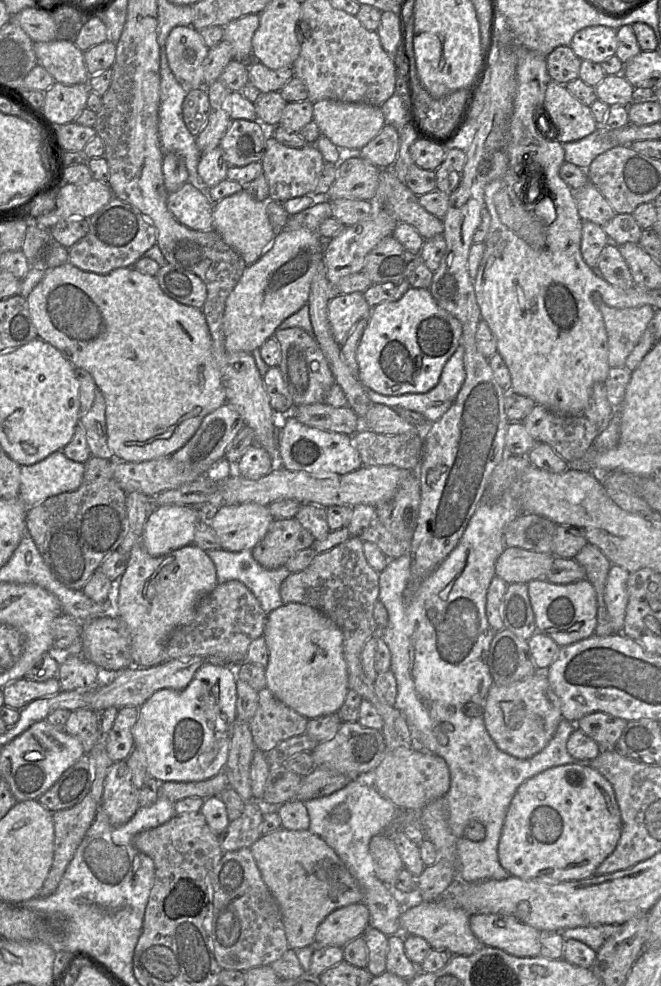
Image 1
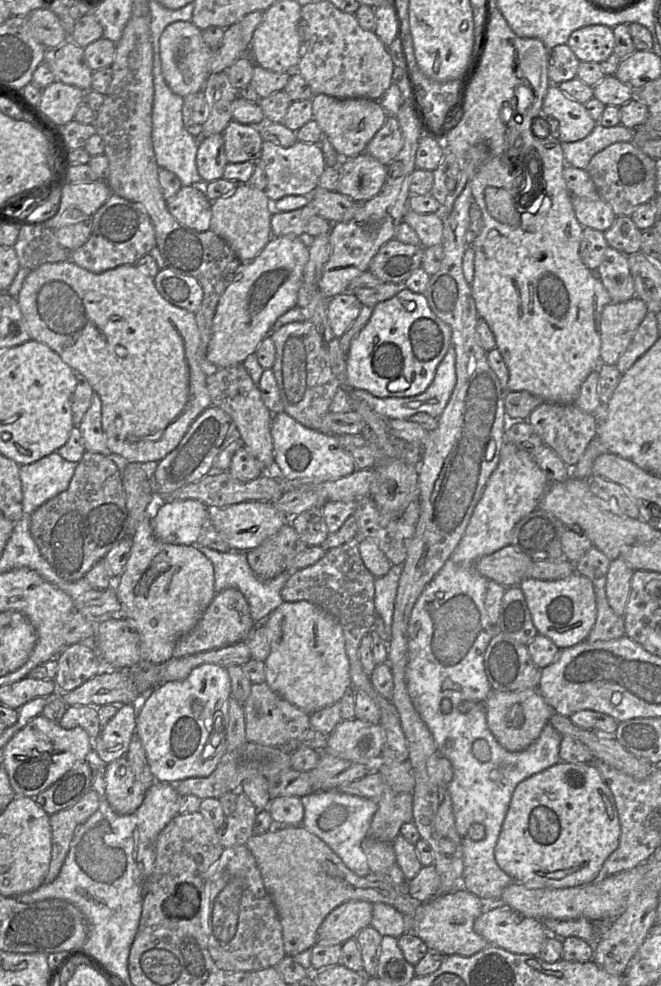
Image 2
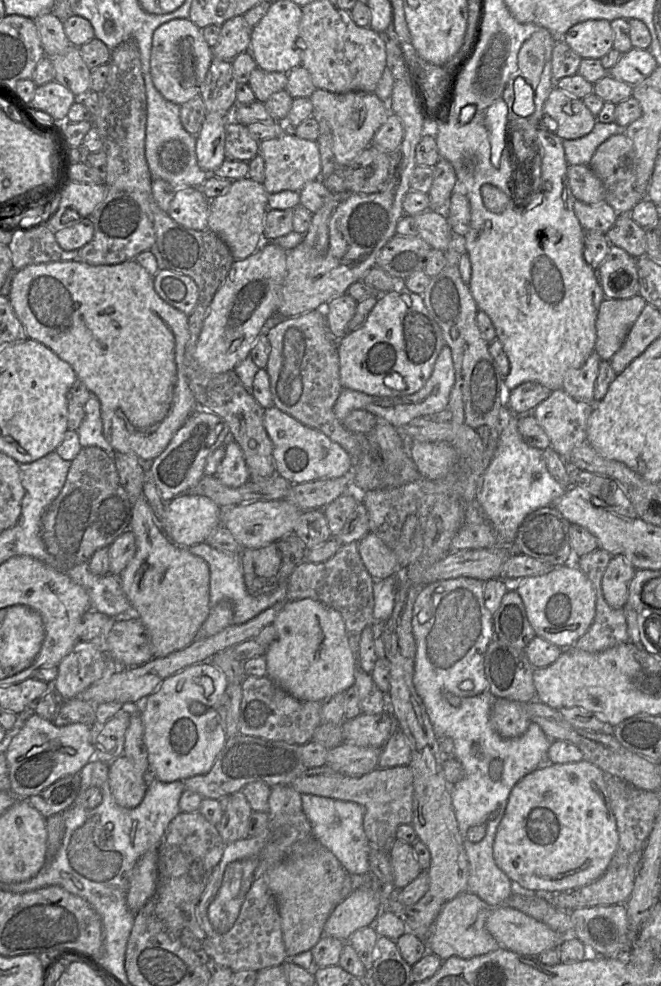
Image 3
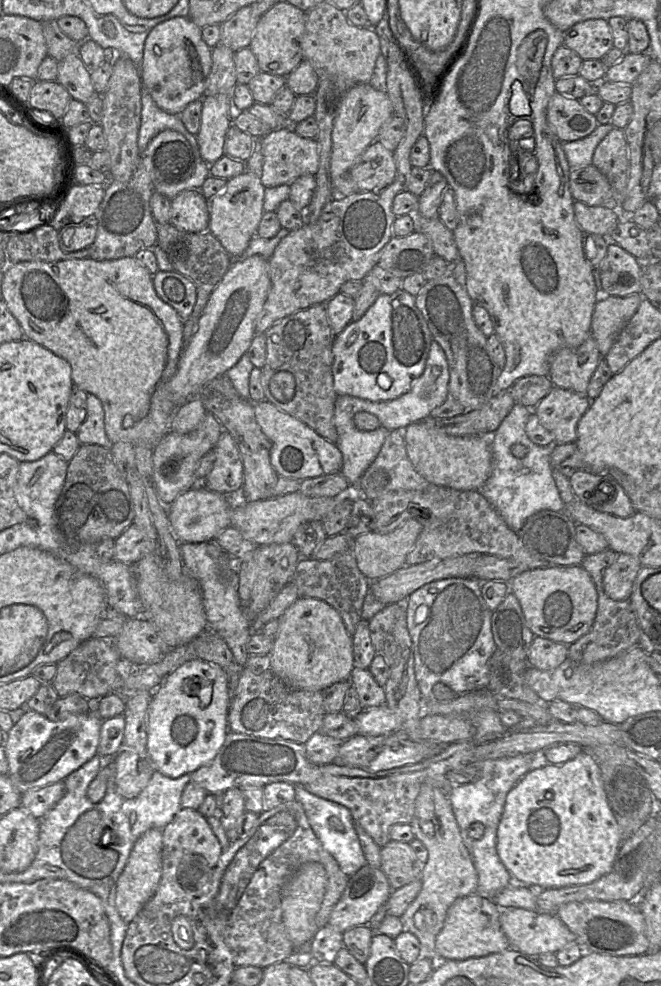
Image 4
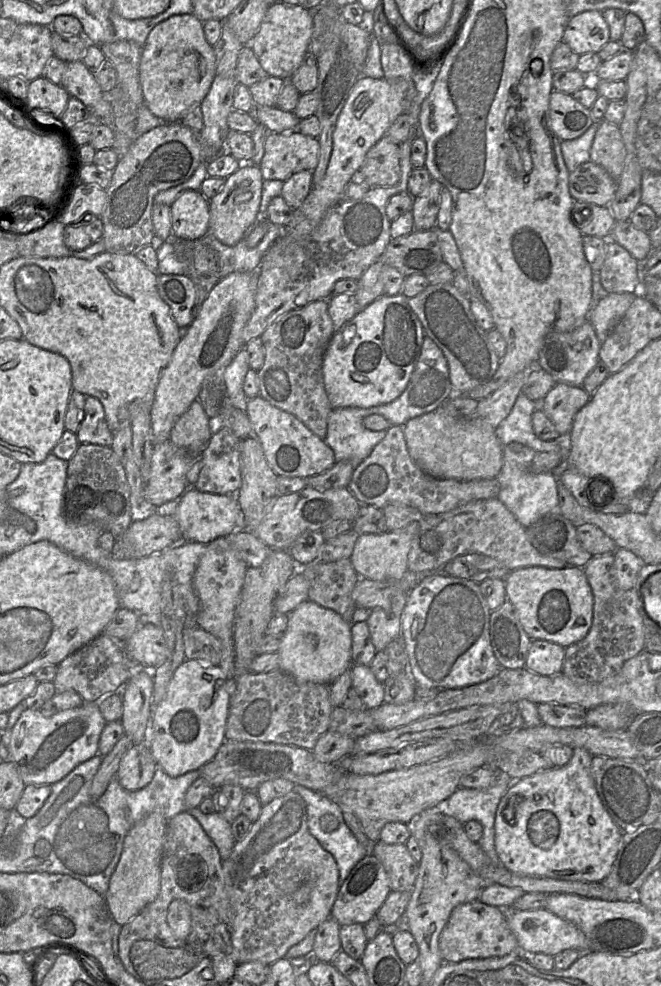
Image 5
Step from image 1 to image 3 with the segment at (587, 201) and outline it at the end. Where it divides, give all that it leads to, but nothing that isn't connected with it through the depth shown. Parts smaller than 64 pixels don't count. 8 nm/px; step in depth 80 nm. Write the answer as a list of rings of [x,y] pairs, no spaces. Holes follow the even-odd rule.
[[[575,199],[574,212],[585,231],[597,231],[603,234],[606,234],[619,216],[605,201],[586,204]]]

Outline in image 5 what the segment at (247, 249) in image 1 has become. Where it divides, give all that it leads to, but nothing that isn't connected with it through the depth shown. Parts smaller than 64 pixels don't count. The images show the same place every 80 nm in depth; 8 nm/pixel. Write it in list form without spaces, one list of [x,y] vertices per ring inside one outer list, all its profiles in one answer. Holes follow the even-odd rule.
[[[243,163],[233,174],[225,178],[222,189],[211,199],[209,233],[227,246],[234,246],[244,238],[246,229],[260,219],[262,172],[258,165]]]

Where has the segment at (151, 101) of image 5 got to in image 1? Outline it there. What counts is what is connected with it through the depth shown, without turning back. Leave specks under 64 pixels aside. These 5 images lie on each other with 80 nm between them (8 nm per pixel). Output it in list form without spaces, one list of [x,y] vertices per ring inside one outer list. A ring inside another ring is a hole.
[[[177,26],[166,40],[168,65],[176,79],[187,89],[201,86],[201,67],[208,54],[198,30],[192,26]]]

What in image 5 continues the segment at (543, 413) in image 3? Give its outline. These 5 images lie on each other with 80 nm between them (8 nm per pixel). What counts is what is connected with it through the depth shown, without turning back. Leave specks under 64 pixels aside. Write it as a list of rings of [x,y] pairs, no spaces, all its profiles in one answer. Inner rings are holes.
[[[557,383],[539,403],[538,409],[551,420],[562,438],[567,438],[576,413],[590,397],[582,386]]]

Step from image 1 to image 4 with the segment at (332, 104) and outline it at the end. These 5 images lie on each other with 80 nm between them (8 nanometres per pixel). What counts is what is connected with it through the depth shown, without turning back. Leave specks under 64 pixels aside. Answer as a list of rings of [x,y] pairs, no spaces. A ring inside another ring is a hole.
[[[370,83],[355,84],[348,89],[336,112],[332,131],[332,187],[333,179],[349,172],[364,150],[377,139],[382,126],[392,115],[393,106],[386,91],[376,90]]]

